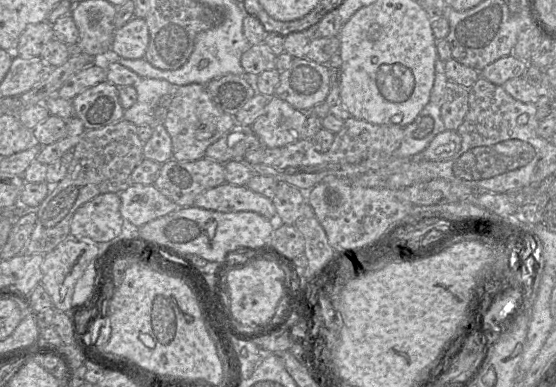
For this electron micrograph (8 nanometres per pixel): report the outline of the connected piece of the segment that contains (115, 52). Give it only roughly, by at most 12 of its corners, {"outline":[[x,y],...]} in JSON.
{"outline":[[133,17],[114,32],[110,55],[145,57],[149,30]]}

